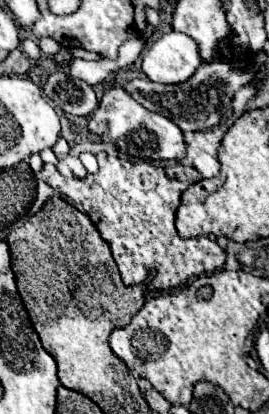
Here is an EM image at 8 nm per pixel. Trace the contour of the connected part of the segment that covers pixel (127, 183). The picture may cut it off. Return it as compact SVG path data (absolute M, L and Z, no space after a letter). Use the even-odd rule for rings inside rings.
M99 152L97 160L99 170L85 178L63 180L53 164L45 164L45 168L37 172L37 178L69 198L93 220L99 234L109 242L121 278L127 286L143 284L151 268L157 270L157 276L153 278L149 292L155 292L177 288L193 274L211 274L225 266L227 252L213 238L199 236L185 240L177 234L175 212L181 204L181 194L189 186L187 182L169 178L159 162L129 162L107 152Z

